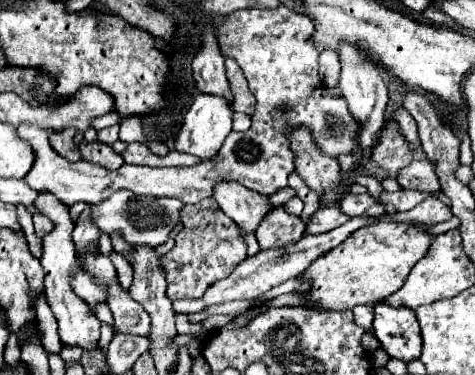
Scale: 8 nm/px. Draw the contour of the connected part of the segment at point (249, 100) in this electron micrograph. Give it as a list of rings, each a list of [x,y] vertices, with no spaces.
[[[225,58],[225,68],[227,68],[227,80],[231,86],[231,94],[233,94],[233,110],[235,112],[245,112],[247,116],[253,114],[255,108],[255,98],[247,86],[247,80],[239,68],[239,64],[233,58]]]

